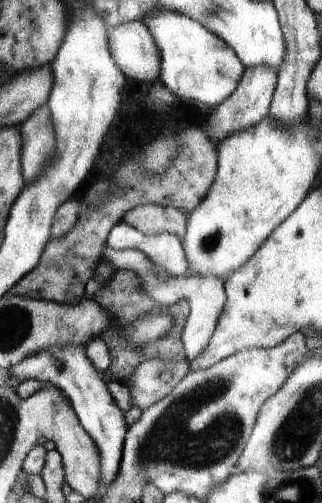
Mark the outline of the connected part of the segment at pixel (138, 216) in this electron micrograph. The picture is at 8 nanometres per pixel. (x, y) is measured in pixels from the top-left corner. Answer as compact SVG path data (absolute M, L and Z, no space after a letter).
M145 204L135 206L125 214L123 220L132 225L138 232L145 235L161 235L174 233L184 247L186 235L185 213L177 208Z

